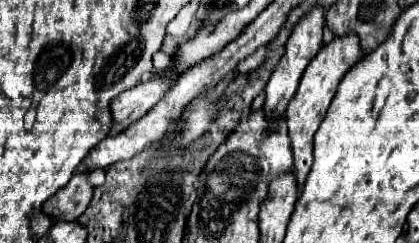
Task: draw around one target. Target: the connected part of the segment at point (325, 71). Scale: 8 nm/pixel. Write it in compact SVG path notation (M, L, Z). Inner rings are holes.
M348 34L344 38L334 38L328 46L324 46L316 58L308 64L308 68L304 70L302 78L300 78L300 86L298 92L294 94L294 98L288 104L286 110L286 124L288 124L288 136L292 142L292 150L294 150L294 170L296 170L296 184L304 186L304 180L310 172L312 166L312 138L320 126L320 122L324 120L324 114L334 98L336 86L340 82L340 78L350 70L350 66L354 62L358 62L362 58L360 54L360 46L358 46L358 38L356 34Z

